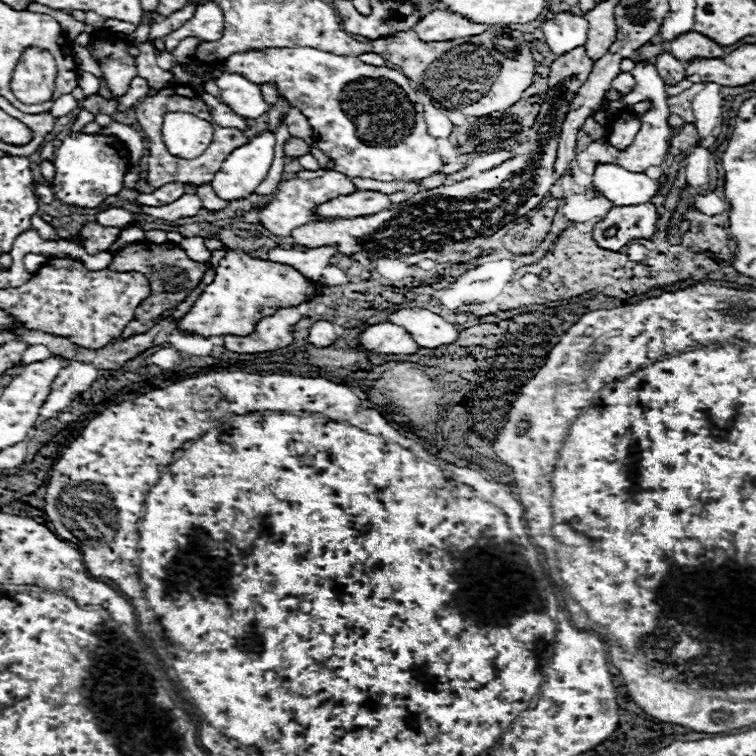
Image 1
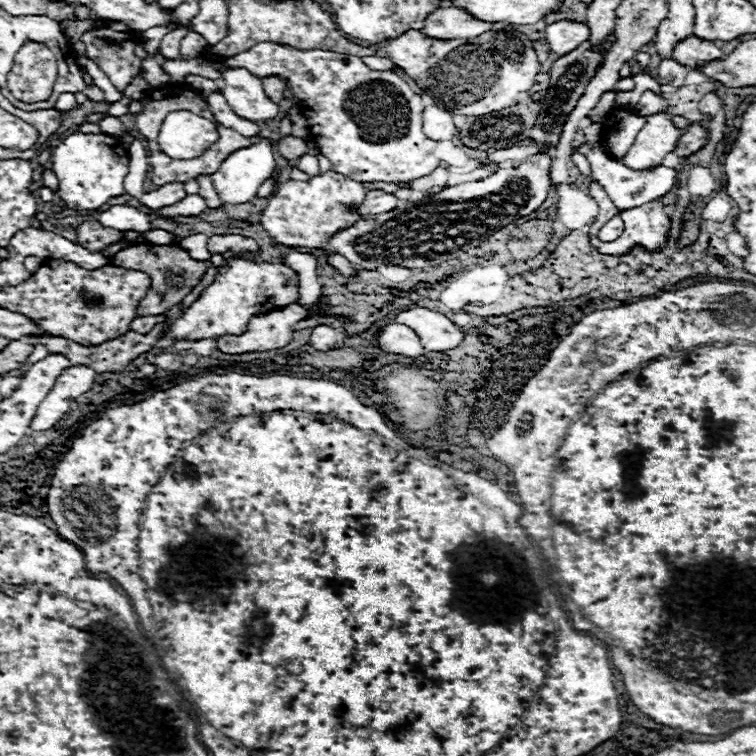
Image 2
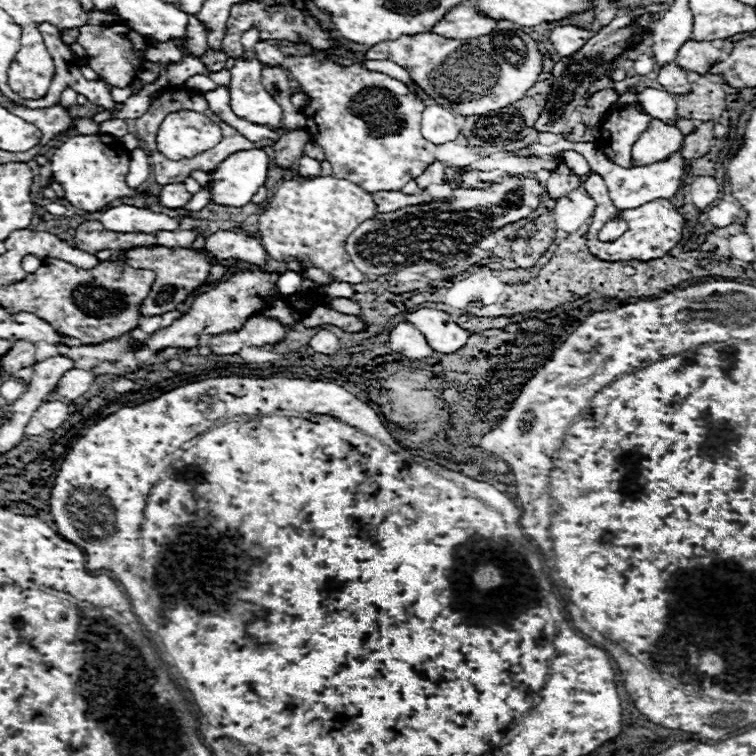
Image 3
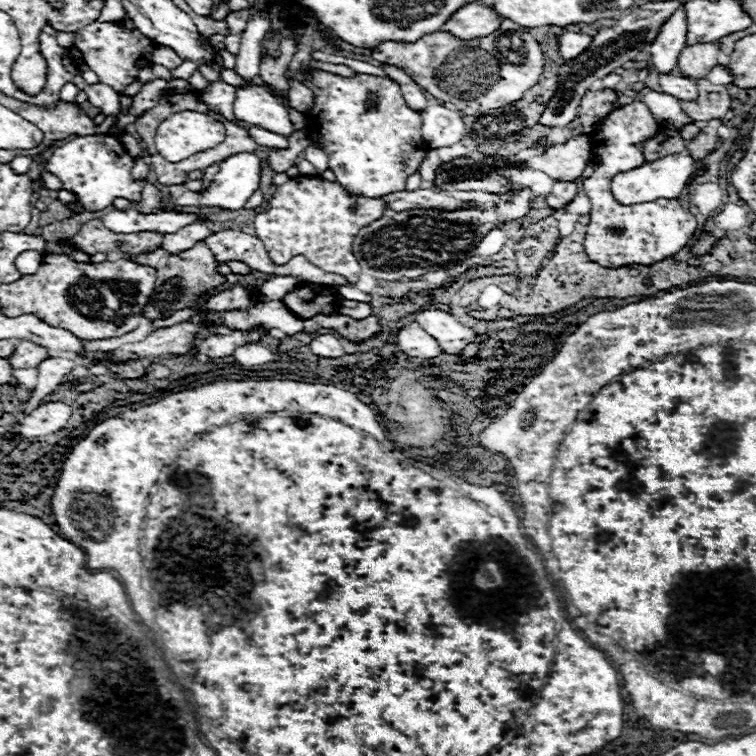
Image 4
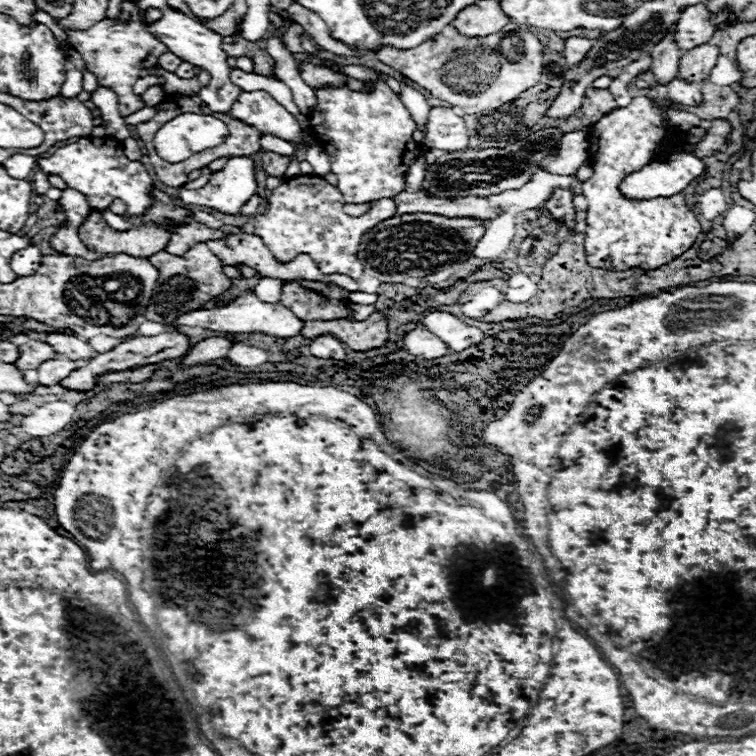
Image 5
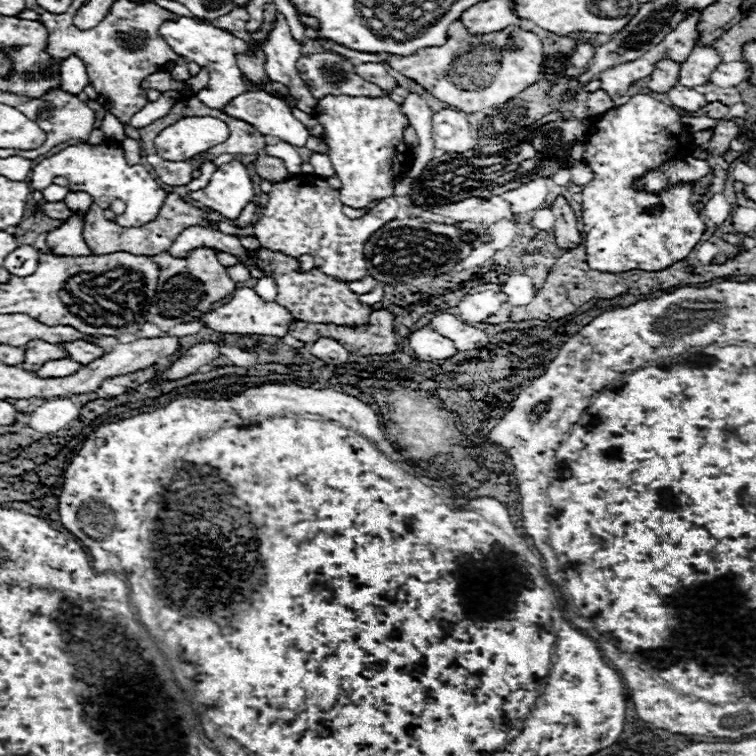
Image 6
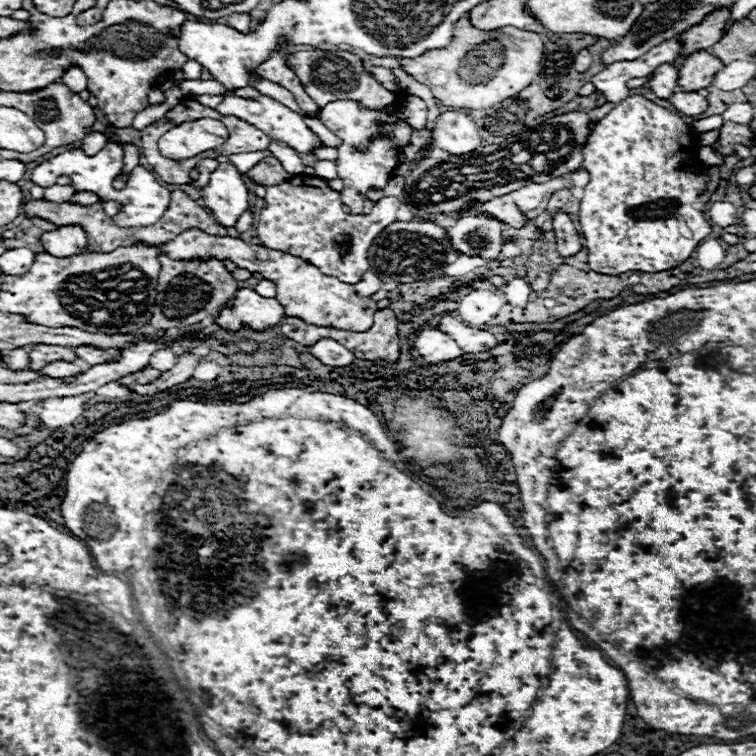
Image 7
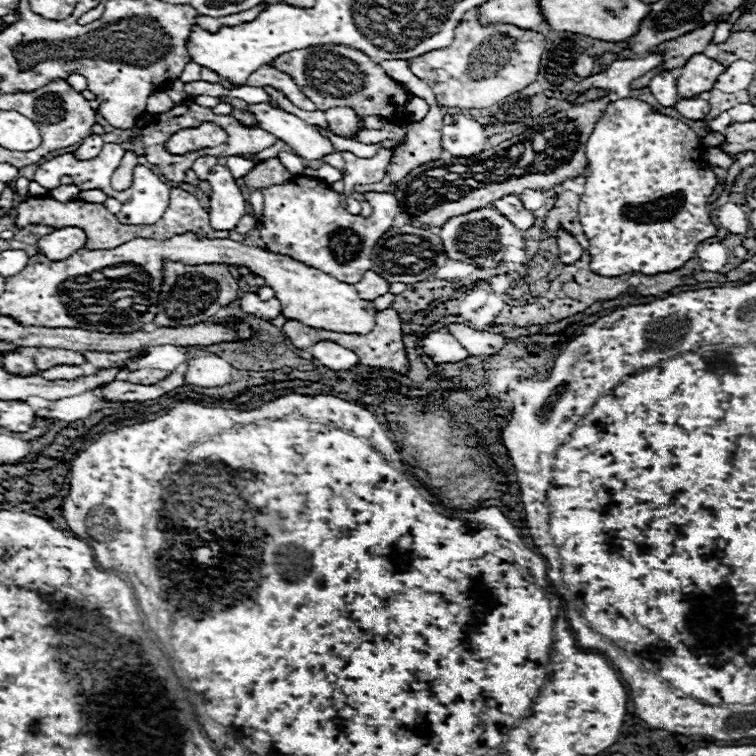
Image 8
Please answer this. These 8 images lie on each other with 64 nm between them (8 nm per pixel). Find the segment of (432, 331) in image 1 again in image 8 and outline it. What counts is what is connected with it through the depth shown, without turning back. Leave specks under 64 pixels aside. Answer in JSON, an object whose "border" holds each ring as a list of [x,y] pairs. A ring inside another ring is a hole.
{"border":[[[450,322],[450,324],[446,324],[446,330],[468,350],[470,356],[496,354],[506,344],[504,336],[492,334],[492,332],[486,332],[486,330],[474,330],[466,324]]]}

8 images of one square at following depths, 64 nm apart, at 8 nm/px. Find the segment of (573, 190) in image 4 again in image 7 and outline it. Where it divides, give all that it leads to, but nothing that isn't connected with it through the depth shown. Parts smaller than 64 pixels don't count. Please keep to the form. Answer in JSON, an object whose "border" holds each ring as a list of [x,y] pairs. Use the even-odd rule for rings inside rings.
{"border":[[[556,212],[554,216],[554,236],[556,236],[556,246],[562,256],[572,256],[576,254],[582,244],[580,244],[580,234],[574,228],[574,222],[566,212]]]}

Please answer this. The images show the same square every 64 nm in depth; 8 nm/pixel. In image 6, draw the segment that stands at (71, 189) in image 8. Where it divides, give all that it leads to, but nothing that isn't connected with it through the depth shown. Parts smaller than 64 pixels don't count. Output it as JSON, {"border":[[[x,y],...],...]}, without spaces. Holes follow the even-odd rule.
{"border":[[[51,184],[42,193],[44,199],[48,202],[62,202],[69,191],[68,187]]]}

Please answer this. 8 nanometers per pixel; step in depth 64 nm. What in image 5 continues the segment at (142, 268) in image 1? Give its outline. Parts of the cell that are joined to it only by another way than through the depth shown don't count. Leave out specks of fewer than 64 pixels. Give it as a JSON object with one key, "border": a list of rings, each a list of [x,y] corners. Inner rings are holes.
{"border":[[[204,242],[194,244],[182,256],[172,256],[166,250],[160,250],[160,252],[152,254],[148,260],[160,272],[158,284],[154,288],[154,296],[144,312],[144,316],[152,322],[160,322],[160,324],[168,326],[180,312],[200,310],[204,302],[208,302],[214,296],[220,296],[222,292],[226,292],[230,288],[230,278],[224,276],[224,272],[222,272],[222,262],[210,252],[210,248]]]}

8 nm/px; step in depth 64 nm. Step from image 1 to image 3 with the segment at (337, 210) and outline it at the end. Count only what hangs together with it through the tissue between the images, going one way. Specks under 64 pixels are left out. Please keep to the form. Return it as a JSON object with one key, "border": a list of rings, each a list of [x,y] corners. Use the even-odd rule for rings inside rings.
{"border":[[[374,192],[370,196],[372,196],[374,204],[376,204],[376,212],[378,214],[382,214],[382,212],[394,212],[396,208],[402,208],[402,206],[408,206],[408,204],[422,204],[422,202],[434,200],[428,194],[406,196],[406,194],[400,194],[400,192]]]}

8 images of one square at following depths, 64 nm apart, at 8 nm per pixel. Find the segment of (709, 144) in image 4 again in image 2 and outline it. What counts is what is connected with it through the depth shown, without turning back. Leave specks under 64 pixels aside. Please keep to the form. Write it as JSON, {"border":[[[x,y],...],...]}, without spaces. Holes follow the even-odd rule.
{"border":[[[690,124],[682,132],[680,140],[676,142],[674,154],[676,156],[690,156],[690,154],[698,152],[704,144],[706,144],[706,130],[702,126],[698,126],[698,124]]]}

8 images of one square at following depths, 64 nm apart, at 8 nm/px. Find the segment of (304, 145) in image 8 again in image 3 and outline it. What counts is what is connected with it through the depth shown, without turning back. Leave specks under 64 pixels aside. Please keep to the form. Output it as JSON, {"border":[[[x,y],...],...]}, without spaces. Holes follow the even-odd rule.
{"border":[[[252,28],[252,30],[248,30],[248,32],[244,32],[244,48],[246,48],[246,56],[248,58],[252,58],[254,56],[254,52],[252,52],[252,48],[254,48],[254,44],[256,42],[260,42],[260,38],[258,38],[258,30],[256,28]],[[236,60],[234,68],[230,68],[230,82],[226,86],[230,90],[230,106],[236,116],[262,126],[280,126],[282,108],[276,100],[264,90],[260,78],[260,62],[252,60]]]}

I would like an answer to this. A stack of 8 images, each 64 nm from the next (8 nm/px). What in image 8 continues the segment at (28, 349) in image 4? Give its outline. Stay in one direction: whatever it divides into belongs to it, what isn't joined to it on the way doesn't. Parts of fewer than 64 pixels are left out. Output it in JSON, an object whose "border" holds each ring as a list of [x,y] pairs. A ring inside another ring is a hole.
{"border":[[[36,348],[34,364],[38,370],[50,368],[52,364],[84,364],[84,356],[74,350],[64,348]]]}

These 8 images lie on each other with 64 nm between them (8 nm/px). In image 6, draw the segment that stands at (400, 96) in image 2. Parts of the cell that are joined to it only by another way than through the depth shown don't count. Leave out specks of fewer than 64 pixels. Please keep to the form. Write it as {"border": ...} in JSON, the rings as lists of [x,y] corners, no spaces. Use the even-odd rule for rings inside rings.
{"border":[[[388,92],[378,98],[342,94],[318,100],[312,116],[316,116],[324,128],[324,144],[330,148],[332,168],[342,182],[342,202],[352,208],[364,208],[372,200],[392,196],[394,184],[402,178],[412,158],[412,148],[404,142],[404,130],[410,126],[410,120],[402,114],[402,106],[396,104]]]}

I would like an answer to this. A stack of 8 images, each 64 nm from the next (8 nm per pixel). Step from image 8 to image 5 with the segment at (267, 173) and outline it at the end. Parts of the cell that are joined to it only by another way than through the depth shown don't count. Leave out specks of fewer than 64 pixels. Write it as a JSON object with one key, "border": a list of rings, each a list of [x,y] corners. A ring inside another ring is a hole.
{"border":[[[274,152],[262,154],[262,166],[268,172],[268,176],[284,176],[288,162],[290,162],[288,156],[280,156],[280,154],[274,154]]]}

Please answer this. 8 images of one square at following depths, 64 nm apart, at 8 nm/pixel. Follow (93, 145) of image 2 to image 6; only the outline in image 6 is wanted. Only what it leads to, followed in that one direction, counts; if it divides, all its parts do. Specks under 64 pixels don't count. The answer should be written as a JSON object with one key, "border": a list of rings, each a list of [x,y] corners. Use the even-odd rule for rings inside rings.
{"border":[[[106,140],[104,144],[98,144],[98,146],[80,142],[76,146],[68,146],[62,152],[42,160],[36,168],[32,168],[32,178],[30,178],[32,190],[42,192],[46,186],[50,186],[54,176],[64,176],[70,182],[70,190],[88,192],[94,204],[98,204],[102,210],[106,210],[112,204],[112,200],[116,198],[122,200],[126,204],[126,212],[116,216],[116,222],[124,228],[144,226],[146,222],[150,222],[158,214],[166,198],[166,192],[150,176],[150,172],[142,164],[128,166],[124,158],[124,150],[120,148],[118,142],[112,142],[112,140]]]}

